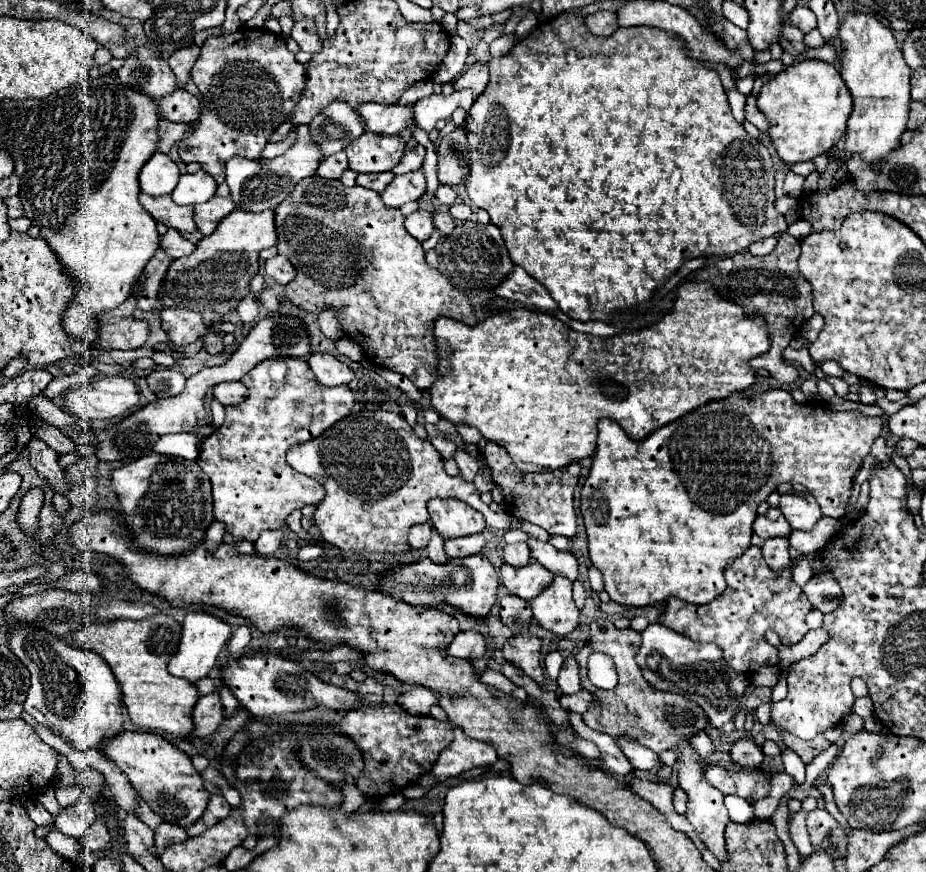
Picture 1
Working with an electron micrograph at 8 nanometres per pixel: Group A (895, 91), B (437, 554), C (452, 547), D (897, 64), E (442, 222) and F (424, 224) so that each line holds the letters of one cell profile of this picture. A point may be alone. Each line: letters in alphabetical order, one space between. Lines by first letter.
A D
B
C
E
F

